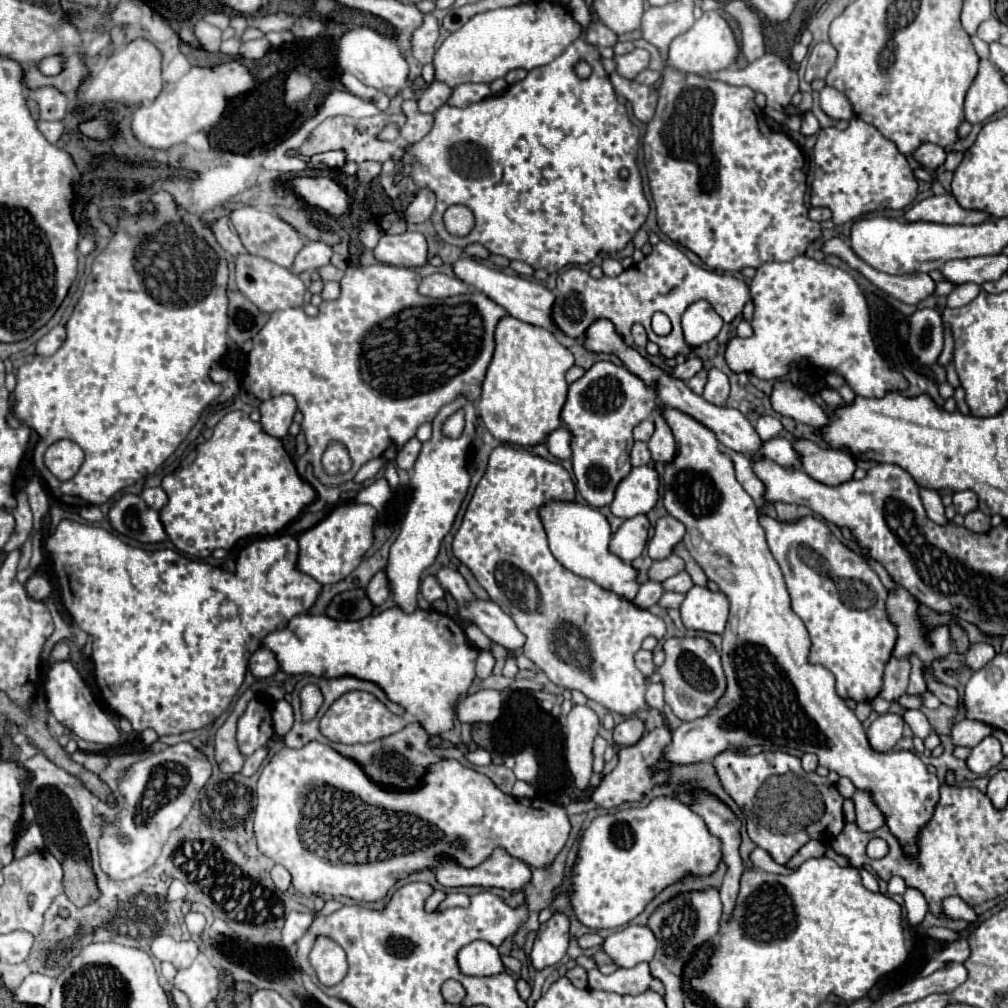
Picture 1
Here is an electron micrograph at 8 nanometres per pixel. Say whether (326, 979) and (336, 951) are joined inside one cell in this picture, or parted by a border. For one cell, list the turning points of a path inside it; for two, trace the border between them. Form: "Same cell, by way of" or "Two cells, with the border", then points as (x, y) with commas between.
Same cell, by way of (333, 979)

